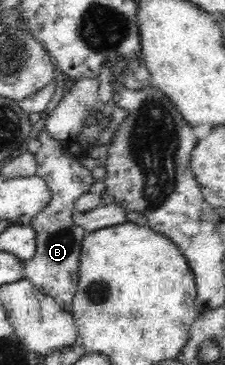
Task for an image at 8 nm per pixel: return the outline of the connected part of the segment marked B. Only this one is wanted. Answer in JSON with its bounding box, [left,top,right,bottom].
[24,125,95,311]

